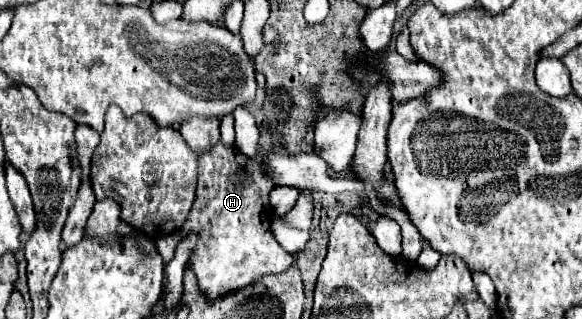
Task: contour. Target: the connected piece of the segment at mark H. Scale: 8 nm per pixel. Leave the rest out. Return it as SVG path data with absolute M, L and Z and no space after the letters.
M261 131L257 157L245 157L235 147L225 147L219 143L211 153L199 155L199 183L197 199L189 211L183 225L181 237L189 231L199 233L199 243L189 259L199 287L211 297L221 297L227 291L241 289L251 281L267 273L281 273L291 263L293 257L283 251L271 233L273 209L269 205L269 191L273 187L271 179L259 167L259 157L273 151L275 137L269 131Z

